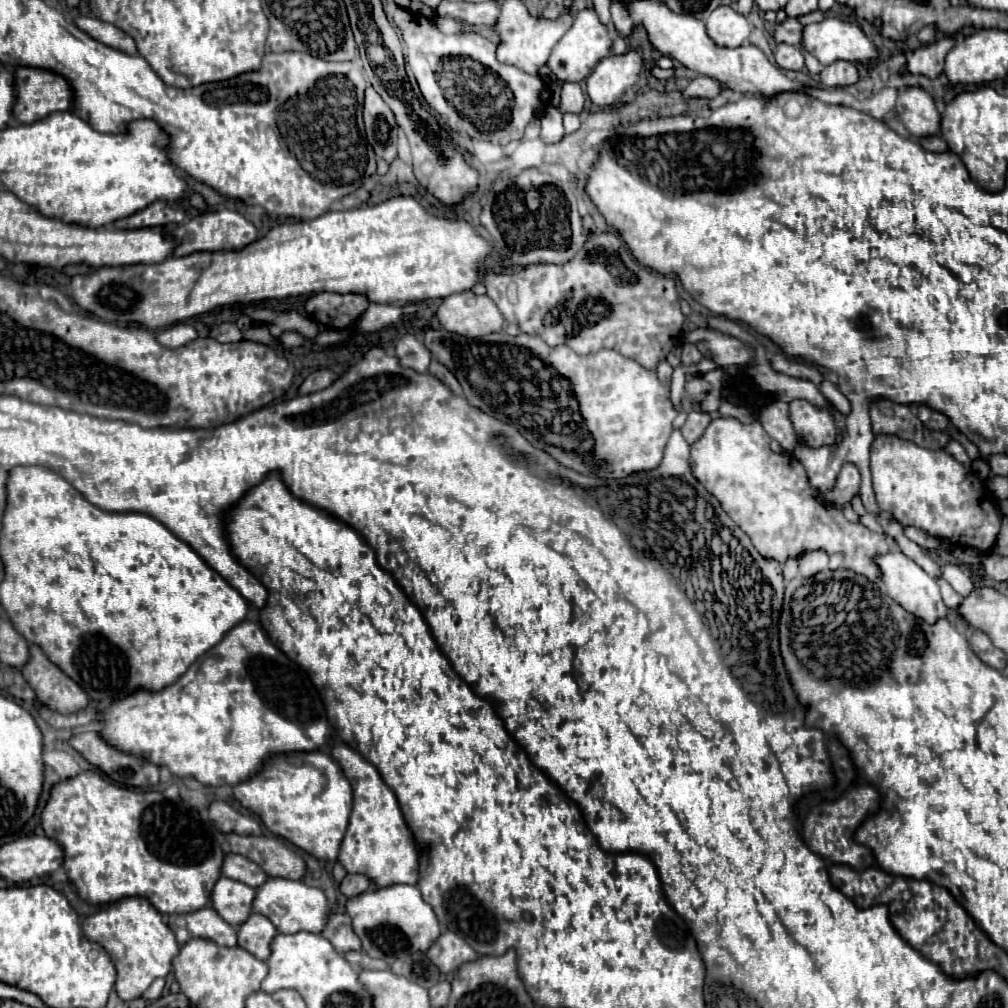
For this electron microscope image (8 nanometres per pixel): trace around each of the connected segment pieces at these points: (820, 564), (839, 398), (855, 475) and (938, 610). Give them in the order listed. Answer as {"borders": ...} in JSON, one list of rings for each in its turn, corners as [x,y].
{"borders":[[[[810,550],[804,552],[798,562],[800,562],[800,574],[802,576],[814,576],[814,572],[822,572],[828,568],[830,556],[824,550]]],[[[822,382],[820,384],[820,392],[844,414],[844,416],[848,416],[850,414],[850,402],[848,402],[848,398],[834,386],[834,384],[830,384],[830,382]]],[[[844,464],[842,470],[836,476],[834,488],[824,494],[824,500],[836,506],[838,510],[844,510],[844,504],[850,502],[860,490],[860,472],[854,464]]],[[[892,550],[888,554],[874,556],[874,562],[880,568],[880,582],[884,584],[884,590],[888,592],[888,596],[892,600],[896,600],[898,604],[902,604],[902,608],[906,608],[908,612],[912,612],[914,616],[918,616],[922,620],[930,620],[930,624],[934,620],[938,620],[938,618],[948,616],[948,608],[942,602],[940,588],[938,588],[936,580],[932,580],[914,560],[910,560],[908,556],[904,556],[898,550]]]]}

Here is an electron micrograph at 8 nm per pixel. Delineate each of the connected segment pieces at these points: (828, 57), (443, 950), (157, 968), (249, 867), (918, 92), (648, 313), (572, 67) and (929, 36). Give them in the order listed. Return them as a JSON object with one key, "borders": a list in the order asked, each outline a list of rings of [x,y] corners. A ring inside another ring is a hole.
{"borders":[[[[824,18],[822,22],[804,26],[802,44],[824,66],[836,60],[848,62],[878,60],[878,48],[862,32],[862,28],[840,18]]],[[[450,930],[440,934],[440,938],[426,950],[426,956],[440,968],[442,974],[456,972],[460,964],[478,958],[478,954],[466,944],[466,940]]],[[[138,896],[114,902],[84,918],[82,932],[90,942],[98,942],[110,954],[118,972],[114,990],[122,1000],[140,998],[156,978],[166,976],[172,968],[172,958],[180,950],[176,936],[162,920],[162,914],[148,900]]],[[[224,854],[224,860],[222,860],[222,876],[226,878],[232,878],[232,880],[238,880],[238,882],[244,882],[252,888],[264,884],[268,880],[268,876],[262,872],[262,868],[258,868],[258,864],[254,864],[252,860],[240,856],[240,854]]],[[[912,86],[900,90],[896,100],[896,114],[914,138],[938,134],[940,112],[936,110],[932,96],[922,88]]],[[[596,232],[578,256],[566,264],[534,264],[514,274],[486,272],[482,284],[508,322],[518,324],[526,334],[538,334],[548,346],[566,344],[578,354],[592,354],[602,348],[610,348],[636,360],[644,368],[656,370],[658,362],[668,356],[682,334],[680,328],[684,314],[680,310],[674,278],[640,266],[616,232]]],[[[580,10],[576,14],[574,26],[566,32],[566,36],[554,46],[554,52],[550,54],[548,66],[554,72],[554,76],[562,82],[582,82],[594,68],[594,64],[598,64],[598,60],[602,60],[604,56],[610,54],[612,50],[612,42],[616,38],[616,30],[612,26],[606,26],[600,22],[596,10]]],[[[928,24],[928,26],[924,26],[924,28],[918,32],[918,40],[920,40],[922,44],[934,42],[936,36],[938,36],[938,28],[936,28],[934,24]]]]}

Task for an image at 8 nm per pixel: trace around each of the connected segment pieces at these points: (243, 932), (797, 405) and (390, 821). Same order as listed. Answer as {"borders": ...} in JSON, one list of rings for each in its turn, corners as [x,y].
{"borders":[[[[252,912],[236,930],[240,948],[258,960],[266,960],[270,956],[270,940],[278,934],[278,930],[270,924],[270,920],[266,920],[266,916]]],[[[792,400],[790,418],[792,418],[798,440],[802,440],[804,444],[814,448],[834,444],[836,440],[834,418],[826,416],[826,412],[818,412],[818,408],[814,408],[810,402]]],[[[334,744],[332,758],[342,768],[344,776],[352,786],[352,814],[350,824],[340,844],[338,862],[348,874],[370,876],[374,884],[386,888],[390,884],[416,884],[418,882],[418,848],[404,816],[398,808],[394,792],[384,784],[376,766],[370,764],[362,754],[352,750],[348,744]]]]}

